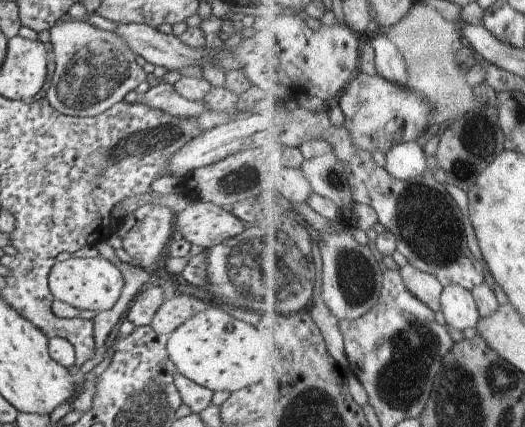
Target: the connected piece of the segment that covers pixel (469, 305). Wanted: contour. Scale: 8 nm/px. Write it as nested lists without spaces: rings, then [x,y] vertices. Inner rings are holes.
[[[459,283],[446,286],[442,301],[447,323],[459,330],[477,328],[484,318],[474,291]]]

